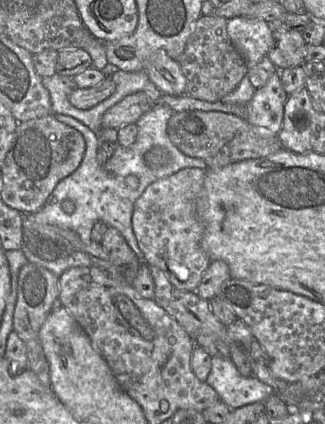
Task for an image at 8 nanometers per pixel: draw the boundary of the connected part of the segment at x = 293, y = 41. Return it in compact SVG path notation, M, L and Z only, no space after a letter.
M273 31L272 36L273 43L267 56L279 70L304 65L306 63L305 48L307 43L301 32Z

